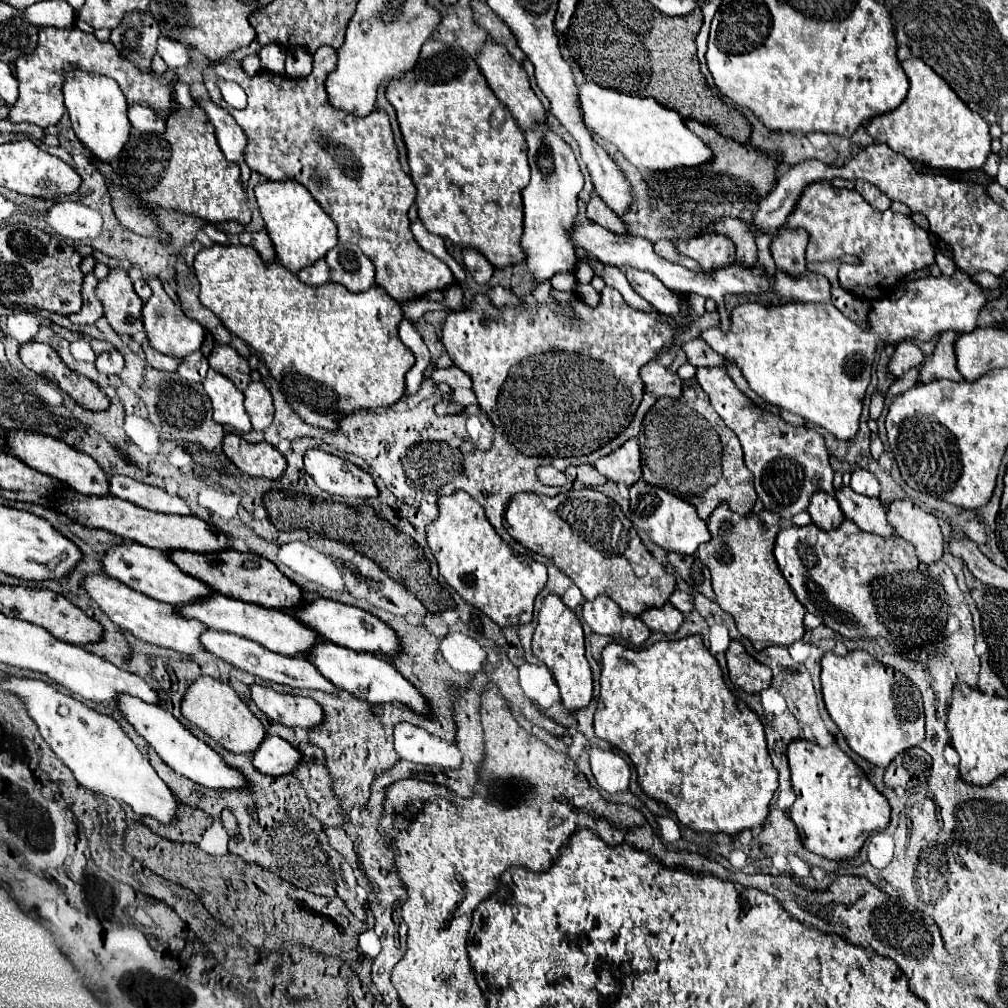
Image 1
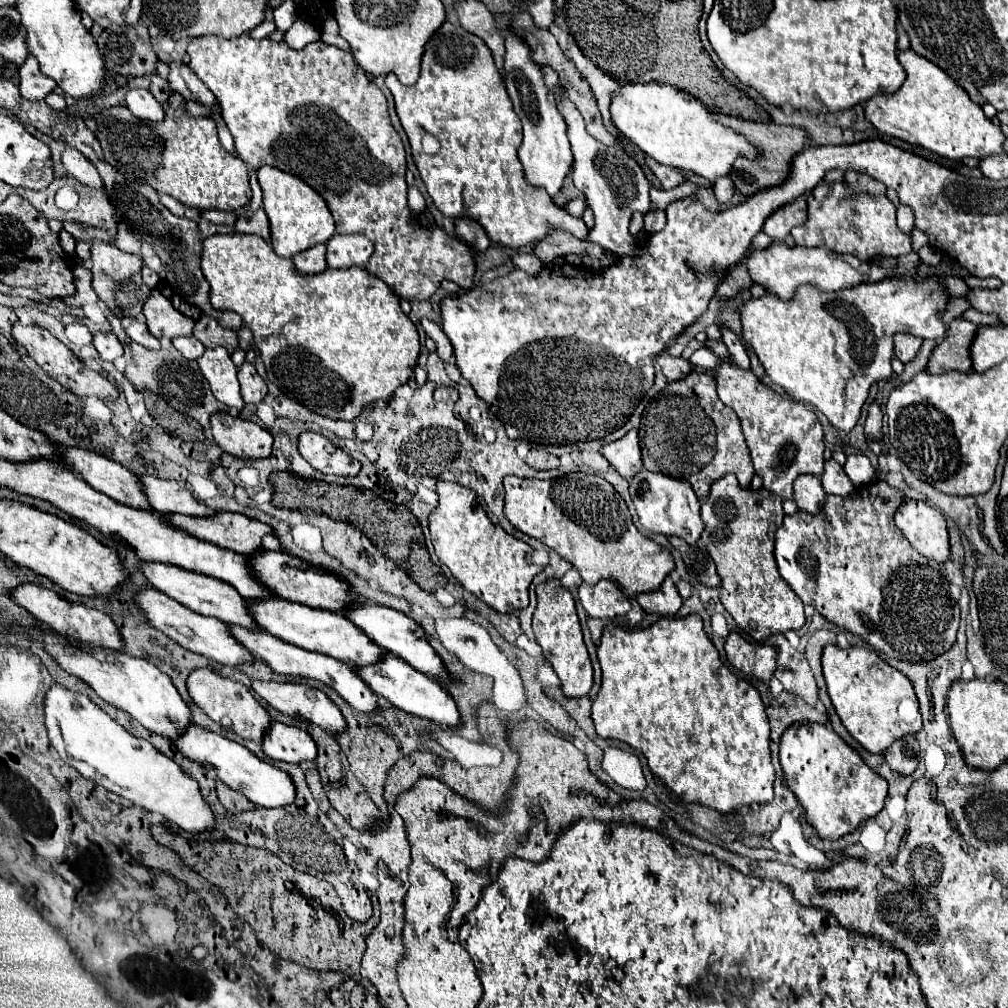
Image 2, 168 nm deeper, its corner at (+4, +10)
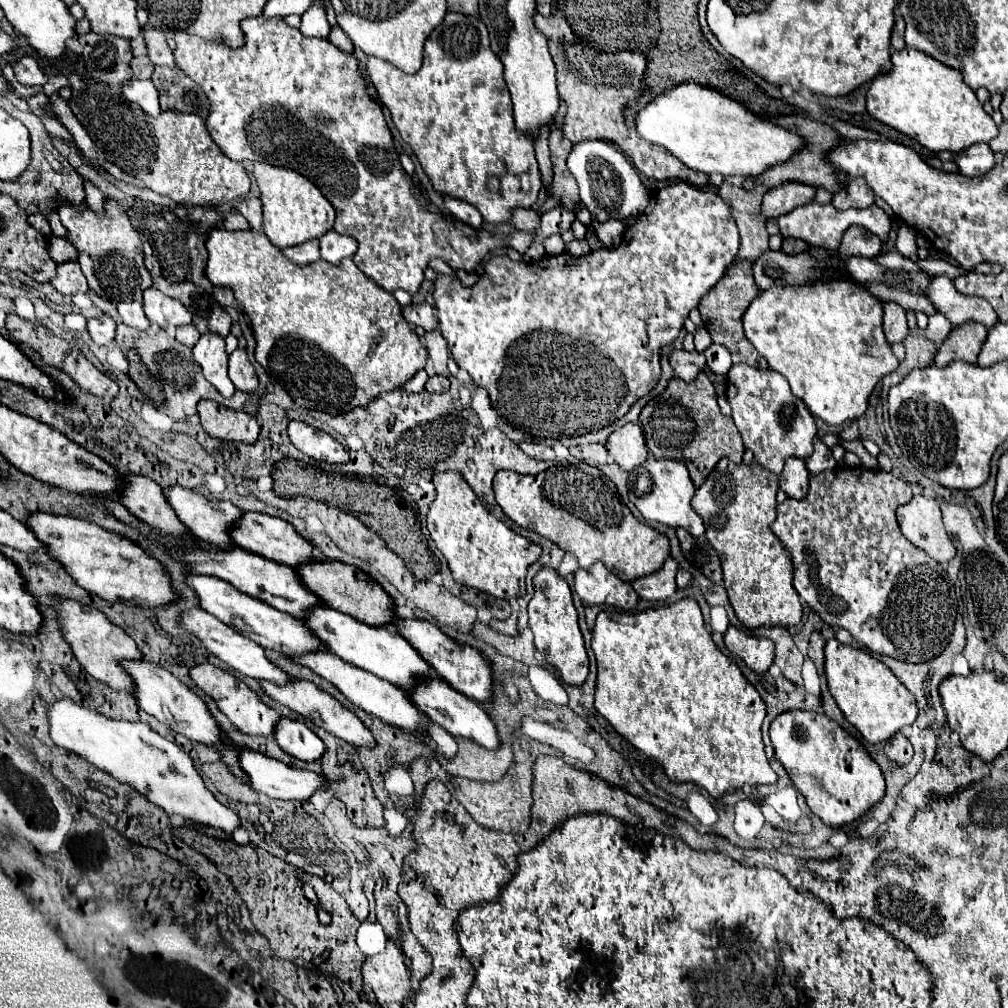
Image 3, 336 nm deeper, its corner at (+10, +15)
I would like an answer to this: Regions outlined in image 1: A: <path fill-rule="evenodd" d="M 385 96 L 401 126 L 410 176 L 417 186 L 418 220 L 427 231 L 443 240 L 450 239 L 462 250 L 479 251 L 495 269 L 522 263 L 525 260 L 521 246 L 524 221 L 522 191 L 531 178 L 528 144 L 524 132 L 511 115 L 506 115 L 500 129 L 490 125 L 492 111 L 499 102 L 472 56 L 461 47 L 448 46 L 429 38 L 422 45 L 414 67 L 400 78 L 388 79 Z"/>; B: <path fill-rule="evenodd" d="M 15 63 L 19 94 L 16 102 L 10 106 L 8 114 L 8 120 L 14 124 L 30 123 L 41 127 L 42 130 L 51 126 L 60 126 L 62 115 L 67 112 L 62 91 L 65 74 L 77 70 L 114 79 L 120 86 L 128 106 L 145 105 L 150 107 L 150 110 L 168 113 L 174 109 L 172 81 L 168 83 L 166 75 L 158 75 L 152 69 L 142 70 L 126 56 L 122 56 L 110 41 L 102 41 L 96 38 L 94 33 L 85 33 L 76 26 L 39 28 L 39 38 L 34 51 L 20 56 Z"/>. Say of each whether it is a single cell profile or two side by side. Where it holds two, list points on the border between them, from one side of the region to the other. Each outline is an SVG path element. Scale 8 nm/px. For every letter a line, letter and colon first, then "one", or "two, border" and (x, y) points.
A: one
B: one

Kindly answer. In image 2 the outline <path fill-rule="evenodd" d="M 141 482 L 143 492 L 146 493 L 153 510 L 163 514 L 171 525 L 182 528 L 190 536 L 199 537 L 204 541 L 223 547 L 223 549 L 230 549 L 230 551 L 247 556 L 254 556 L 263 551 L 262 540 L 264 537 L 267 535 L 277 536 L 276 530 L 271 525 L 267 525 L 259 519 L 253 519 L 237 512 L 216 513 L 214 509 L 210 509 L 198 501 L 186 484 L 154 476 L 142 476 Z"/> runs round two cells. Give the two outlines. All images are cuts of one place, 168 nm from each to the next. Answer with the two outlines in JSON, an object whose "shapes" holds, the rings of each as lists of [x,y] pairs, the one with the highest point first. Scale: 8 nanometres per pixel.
{"shapes":[[[[142,476],[141,482],[150,506],[163,516],[211,517],[217,514],[214,509],[198,501],[186,484],[154,476]]],[[[219,512],[211,517],[188,517],[187,515],[175,514],[165,516],[165,518],[171,525],[182,528],[190,536],[199,537],[204,541],[223,547],[223,549],[230,549],[230,551],[247,556],[254,556],[254,554],[263,551],[262,540],[264,537],[267,535],[277,536],[276,530],[271,525],[237,512]]]]}

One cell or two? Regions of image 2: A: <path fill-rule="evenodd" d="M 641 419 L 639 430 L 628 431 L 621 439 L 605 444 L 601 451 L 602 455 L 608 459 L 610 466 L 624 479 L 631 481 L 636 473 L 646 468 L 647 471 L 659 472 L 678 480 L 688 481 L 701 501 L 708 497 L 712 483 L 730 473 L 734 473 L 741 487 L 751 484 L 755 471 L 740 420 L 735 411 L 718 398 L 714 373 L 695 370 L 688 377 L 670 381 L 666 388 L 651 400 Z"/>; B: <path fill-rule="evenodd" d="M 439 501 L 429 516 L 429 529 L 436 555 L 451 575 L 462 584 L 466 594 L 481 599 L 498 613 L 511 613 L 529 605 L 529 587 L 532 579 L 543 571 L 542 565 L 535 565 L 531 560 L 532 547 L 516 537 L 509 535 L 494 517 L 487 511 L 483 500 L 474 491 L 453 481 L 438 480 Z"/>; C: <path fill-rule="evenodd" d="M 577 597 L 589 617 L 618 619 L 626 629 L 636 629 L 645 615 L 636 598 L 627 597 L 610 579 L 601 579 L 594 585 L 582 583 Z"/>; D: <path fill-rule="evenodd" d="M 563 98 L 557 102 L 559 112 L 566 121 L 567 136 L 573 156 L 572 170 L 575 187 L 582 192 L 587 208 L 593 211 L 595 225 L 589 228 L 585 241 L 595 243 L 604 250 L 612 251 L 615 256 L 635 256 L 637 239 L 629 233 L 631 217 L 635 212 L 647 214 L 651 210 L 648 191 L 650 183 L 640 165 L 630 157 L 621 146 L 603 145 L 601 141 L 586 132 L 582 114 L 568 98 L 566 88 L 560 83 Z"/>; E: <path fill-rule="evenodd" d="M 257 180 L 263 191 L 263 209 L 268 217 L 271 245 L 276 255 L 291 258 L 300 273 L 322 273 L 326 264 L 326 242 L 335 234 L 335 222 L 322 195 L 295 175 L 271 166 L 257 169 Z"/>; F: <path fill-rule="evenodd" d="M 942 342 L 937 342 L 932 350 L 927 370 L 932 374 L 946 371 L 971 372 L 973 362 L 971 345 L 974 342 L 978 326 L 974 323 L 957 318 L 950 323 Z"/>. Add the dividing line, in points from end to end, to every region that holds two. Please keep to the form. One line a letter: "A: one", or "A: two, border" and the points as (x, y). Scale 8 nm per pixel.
A: two, border (639, 430), (638, 438), (643, 467)
B: one
C: one
D: one
E: two, border (325, 244), (322, 242), (313, 244), (290, 257)
F: one

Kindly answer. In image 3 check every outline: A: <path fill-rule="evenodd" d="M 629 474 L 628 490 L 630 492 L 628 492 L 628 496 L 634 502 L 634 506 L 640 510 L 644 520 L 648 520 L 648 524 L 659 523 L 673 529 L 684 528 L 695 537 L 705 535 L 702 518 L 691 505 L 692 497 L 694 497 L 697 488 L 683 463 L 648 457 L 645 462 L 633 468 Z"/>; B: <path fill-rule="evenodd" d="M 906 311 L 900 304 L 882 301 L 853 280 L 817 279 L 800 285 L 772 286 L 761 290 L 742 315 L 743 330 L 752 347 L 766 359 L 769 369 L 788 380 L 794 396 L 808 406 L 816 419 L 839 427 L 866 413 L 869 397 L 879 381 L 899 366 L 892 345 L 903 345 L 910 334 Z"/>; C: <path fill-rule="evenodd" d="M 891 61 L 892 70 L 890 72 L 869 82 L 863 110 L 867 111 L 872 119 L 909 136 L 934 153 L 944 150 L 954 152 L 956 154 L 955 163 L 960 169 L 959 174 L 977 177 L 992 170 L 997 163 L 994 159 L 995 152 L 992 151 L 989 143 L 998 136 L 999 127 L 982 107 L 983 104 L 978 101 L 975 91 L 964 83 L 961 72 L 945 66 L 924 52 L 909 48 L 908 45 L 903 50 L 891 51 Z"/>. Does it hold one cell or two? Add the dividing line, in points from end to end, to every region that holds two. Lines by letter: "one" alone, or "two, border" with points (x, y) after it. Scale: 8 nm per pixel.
A: one
B: two, border (884, 302), (882, 306), (881, 328), (885, 339), (891, 345)
C: two, border (988, 143), (974, 143), (956, 154)

